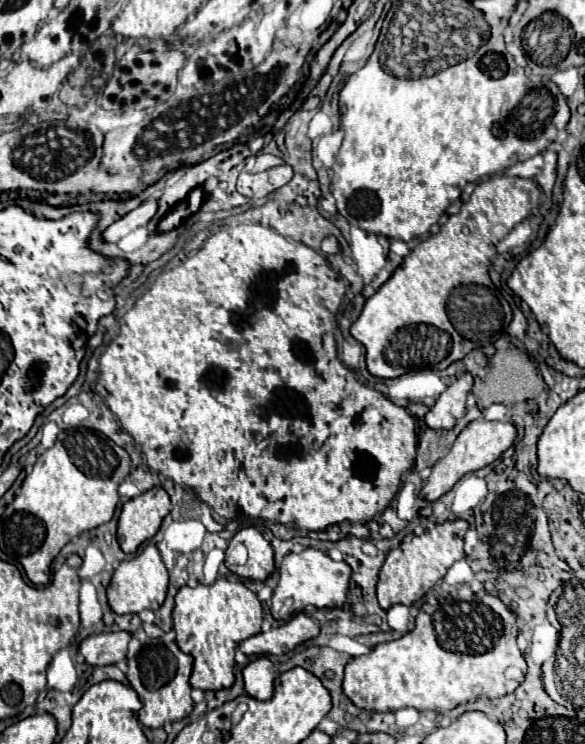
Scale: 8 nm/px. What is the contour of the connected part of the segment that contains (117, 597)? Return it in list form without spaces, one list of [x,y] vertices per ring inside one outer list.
[[[149,543],[137,557],[121,561],[121,565],[115,569],[113,579],[107,589],[107,599],[109,605],[115,613],[139,613],[143,609],[159,609],[165,601],[167,593],[167,583],[169,583],[169,573],[161,561],[159,549],[155,543]]]

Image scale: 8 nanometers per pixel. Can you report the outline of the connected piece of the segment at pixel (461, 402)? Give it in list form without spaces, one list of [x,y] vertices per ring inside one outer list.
[[[463,373],[439,395],[433,409],[425,415],[425,423],[431,429],[451,429],[465,415],[465,403],[471,387],[473,377],[469,373]]]

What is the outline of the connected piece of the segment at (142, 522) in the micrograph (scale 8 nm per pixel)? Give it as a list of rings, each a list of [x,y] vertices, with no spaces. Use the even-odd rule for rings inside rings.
[[[153,487],[139,497],[129,499],[123,505],[119,517],[117,539],[125,553],[135,553],[141,543],[151,539],[159,527],[163,517],[171,511],[171,501],[165,489]]]

